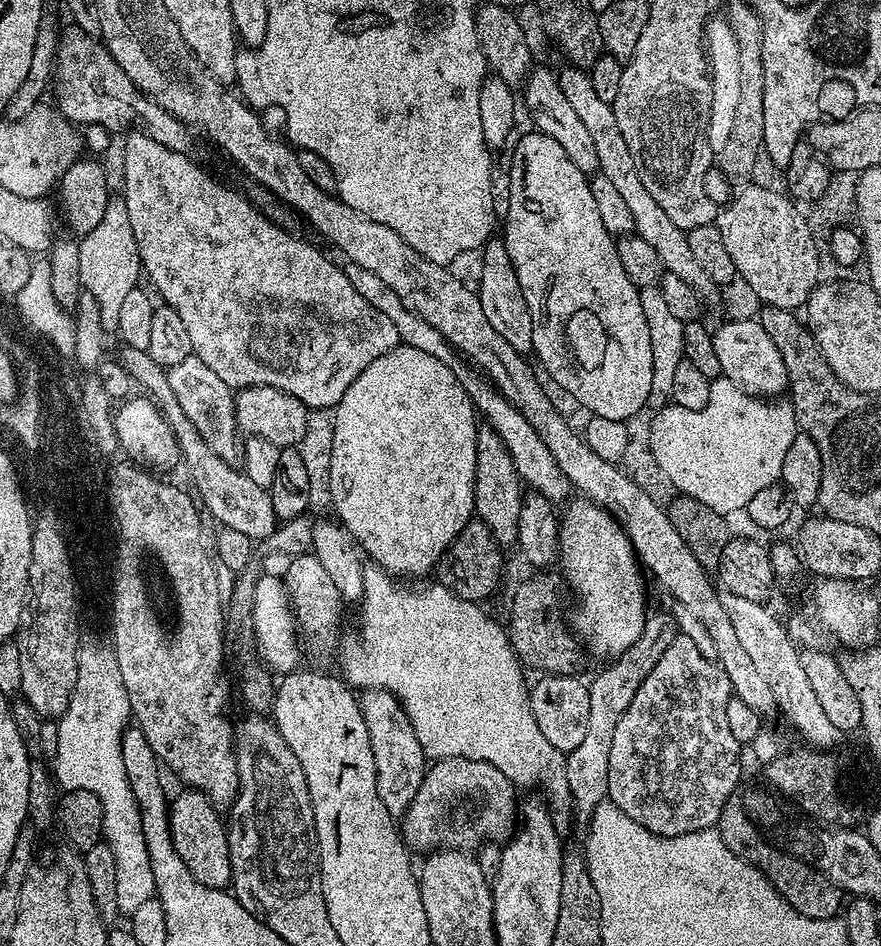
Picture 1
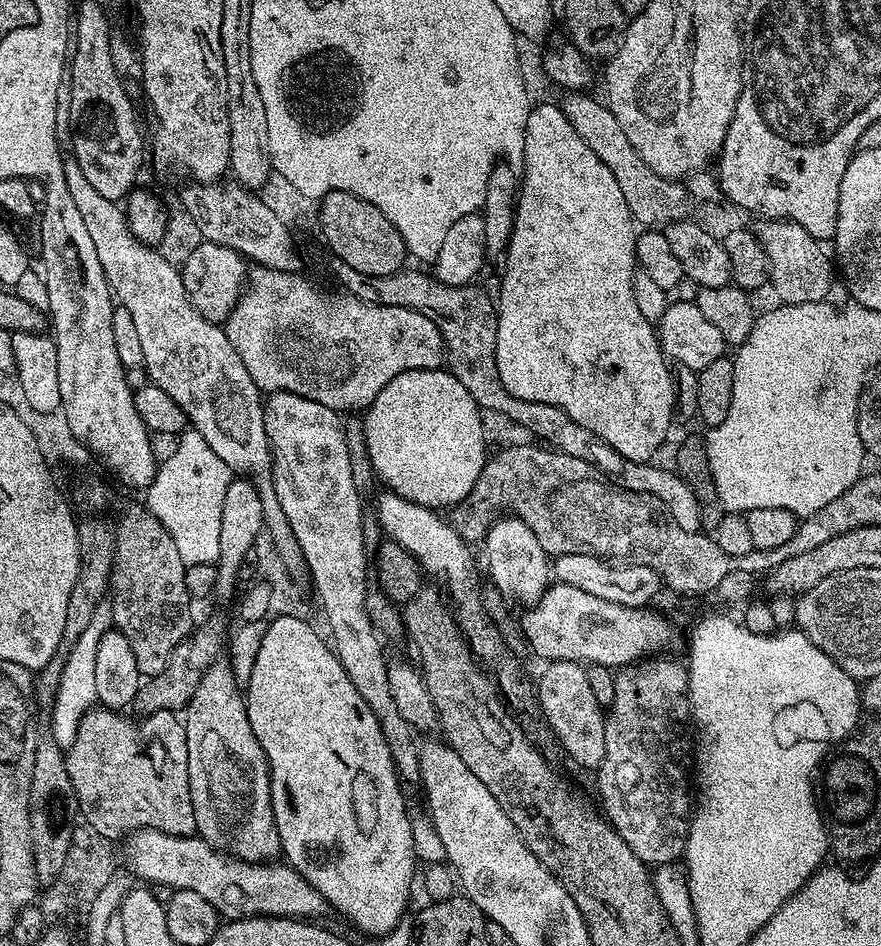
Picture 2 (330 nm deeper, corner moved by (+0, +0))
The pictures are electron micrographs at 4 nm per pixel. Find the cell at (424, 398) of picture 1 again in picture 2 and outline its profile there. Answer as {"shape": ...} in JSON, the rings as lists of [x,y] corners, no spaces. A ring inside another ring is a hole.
{"shape":[[[439,367],[427,368],[426,370],[406,370],[402,374],[398,374],[398,378],[386,382],[386,386],[382,386],[382,390],[372,399],[372,403],[368,405],[362,416],[365,430],[365,446],[368,451],[371,471],[374,476],[377,476],[384,483],[383,487],[387,491],[406,498],[412,504],[433,510],[455,509],[468,497],[470,490],[474,490],[474,482],[478,482],[478,474],[482,474],[484,469],[486,459],[486,451],[484,452],[484,420],[480,415],[482,415],[480,405],[474,402],[470,390],[466,390],[466,386],[462,386],[462,382],[458,382],[458,378],[453,376],[451,371]]]}

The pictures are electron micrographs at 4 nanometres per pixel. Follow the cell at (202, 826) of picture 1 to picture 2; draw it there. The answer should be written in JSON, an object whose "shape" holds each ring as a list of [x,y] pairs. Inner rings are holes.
{"shape":[[[96,706],[78,722],[78,734],[74,734],[74,742],[66,749],[64,761],[66,771],[68,771],[68,785],[72,788],[74,804],[80,807],[80,812],[84,815],[84,820],[100,836],[105,836],[108,840],[120,840],[139,832],[142,828],[152,828],[158,832],[165,832],[170,836],[190,836],[196,831],[194,822],[194,806],[190,802],[190,778],[188,777],[188,751],[186,750],[186,730],[184,721],[176,712],[150,713],[140,718],[135,724],[132,720],[127,720],[124,716],[119,716],[119,711],[108,706]]]}

